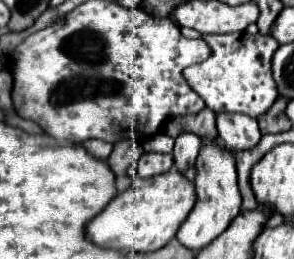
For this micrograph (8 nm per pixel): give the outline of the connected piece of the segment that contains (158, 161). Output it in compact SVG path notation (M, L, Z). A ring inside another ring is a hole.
M145 152L137 160L137 170L141 178L151 178L157 174L163 174L173 168L173 156L171 154L157 154L157 152Z

